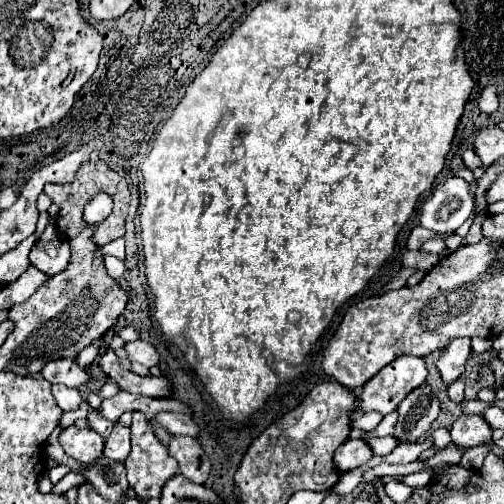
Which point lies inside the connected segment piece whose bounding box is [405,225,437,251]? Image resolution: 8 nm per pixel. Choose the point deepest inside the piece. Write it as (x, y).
(418, 236)

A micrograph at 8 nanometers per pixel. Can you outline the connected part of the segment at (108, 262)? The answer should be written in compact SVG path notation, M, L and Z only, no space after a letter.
M112 256L104 257L104 265L107 269L108 275L113 277L115 280L118 280L123 275L125 270L124 262Z

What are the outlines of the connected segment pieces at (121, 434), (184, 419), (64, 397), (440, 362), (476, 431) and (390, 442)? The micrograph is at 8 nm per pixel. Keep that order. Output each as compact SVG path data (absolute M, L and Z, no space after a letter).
M115 423L111 435L105 439L103 455L107 459L113 459L113 461L125 461L129 451L131 451L131 445L129 445L129 427L125 427L121 423Z
M159 413L155 417L155 421L161 423L171 435L199 437L199 425L189 415L183 415L183 413Z
M53 385L53 397L63 411L75 411L79 407L79 403L83 401L77 389L69 389L63 385Z
M467 337L453 339L445 347L441 357L437 359L437 369L439 369L445 385L451 385L465 373L465 361L469 355L471 355L471 339L467 339Z
M463 413L457 421L451 425L451 439L459 447L477 447L491 439L493 429L483 419L483 415L471 415Z
M375 437L369 441L369 447L373 455L389 455L397 447L397 441L395 437Z

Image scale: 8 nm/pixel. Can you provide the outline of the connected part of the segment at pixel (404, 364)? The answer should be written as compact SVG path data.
M397 357L363 385L361 409L365 413L377 411L381 415L389 415L415 387L425 381L425 377L427 367L421 357Z

